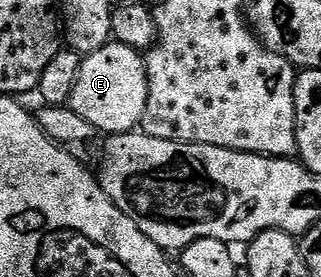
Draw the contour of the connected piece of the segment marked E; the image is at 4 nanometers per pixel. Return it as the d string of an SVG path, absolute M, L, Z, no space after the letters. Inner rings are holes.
M109 40L102 48L83 55L78 68L78 80L74 80L70 105L82 120L87 120L101 135L130 134L141 125L148 95L148 77L146 76L145 55L126 44Z

